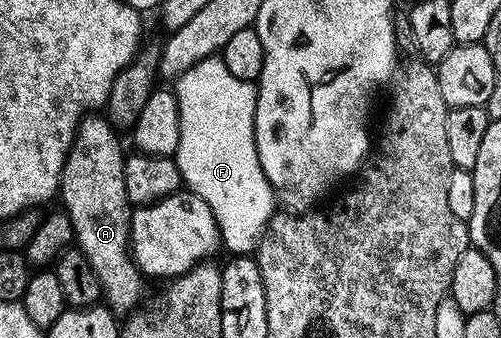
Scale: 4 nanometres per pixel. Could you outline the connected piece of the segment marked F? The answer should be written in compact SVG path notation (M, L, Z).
M213 55L180 74L173 82L172 92L180 111L180 143L176 160L185 188L200 195L200 199L212 207L212 215L220 230L220 241L227 254L253 254L276 212L276 194L260 167L254 138L257 88L249 81L236 79L221 56Z

